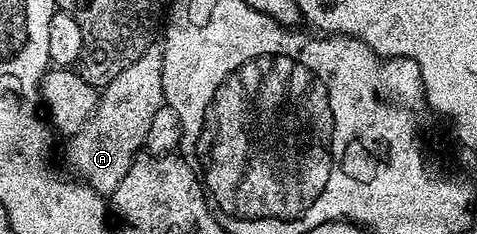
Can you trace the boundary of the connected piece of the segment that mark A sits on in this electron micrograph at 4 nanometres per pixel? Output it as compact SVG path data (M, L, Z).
M152 43L139 59L134 60L125 71L121 71L112 82L101 89L99 103L93 115L69 138L63 157L67 165L83 184L93 187L93 191L110 195L125 179L125 171L133 167L135 158L147 144L149 126L153 115L165 104L161 67L163 66L162 44Z

